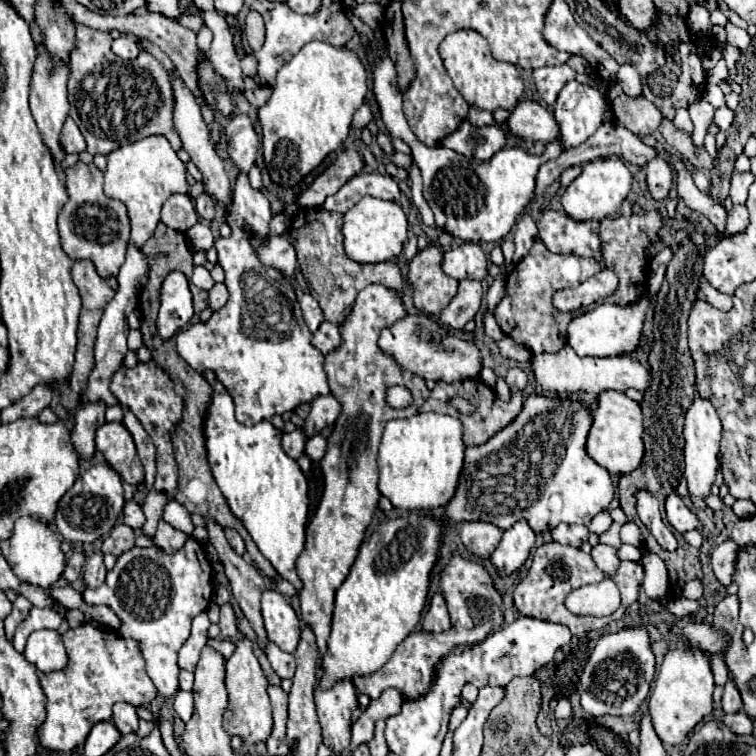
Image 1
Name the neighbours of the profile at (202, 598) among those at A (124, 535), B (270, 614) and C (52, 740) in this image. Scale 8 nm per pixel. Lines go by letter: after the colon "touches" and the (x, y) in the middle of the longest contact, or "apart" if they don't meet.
A: touches (126, 550)
B: apart
C: touches (142, 656)

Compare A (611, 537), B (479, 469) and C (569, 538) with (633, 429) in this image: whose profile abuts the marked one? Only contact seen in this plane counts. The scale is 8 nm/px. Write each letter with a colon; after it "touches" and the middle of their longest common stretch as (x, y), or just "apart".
A: apart
B: touches (586, 446)
C: apart

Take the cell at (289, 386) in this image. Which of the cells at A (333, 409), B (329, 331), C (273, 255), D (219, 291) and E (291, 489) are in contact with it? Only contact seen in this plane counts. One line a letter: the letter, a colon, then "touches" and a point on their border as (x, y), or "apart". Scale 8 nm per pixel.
A: touches (318, 396)
B: touches (315, 346)
C: touches (261, 260)
D: touches (228, 297)
E: touches (232, 400)

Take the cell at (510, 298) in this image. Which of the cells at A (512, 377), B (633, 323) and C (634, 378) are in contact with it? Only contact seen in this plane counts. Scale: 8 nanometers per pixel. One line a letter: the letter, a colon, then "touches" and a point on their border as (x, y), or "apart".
A: apart
B: touches (567, 326)
C: touches (549, 352)

